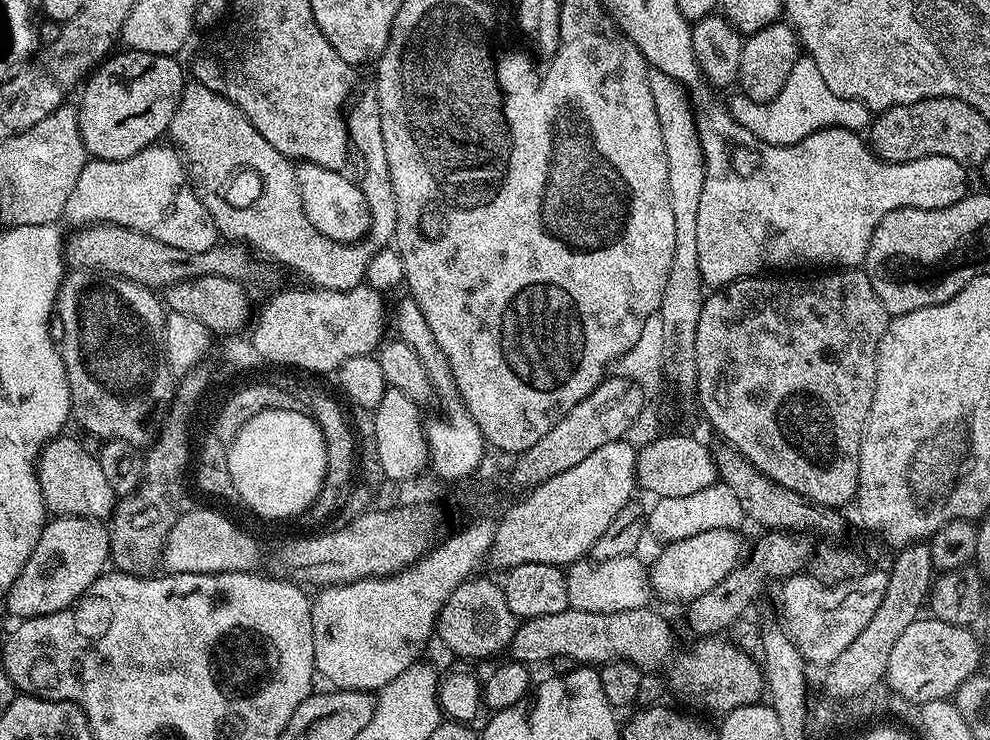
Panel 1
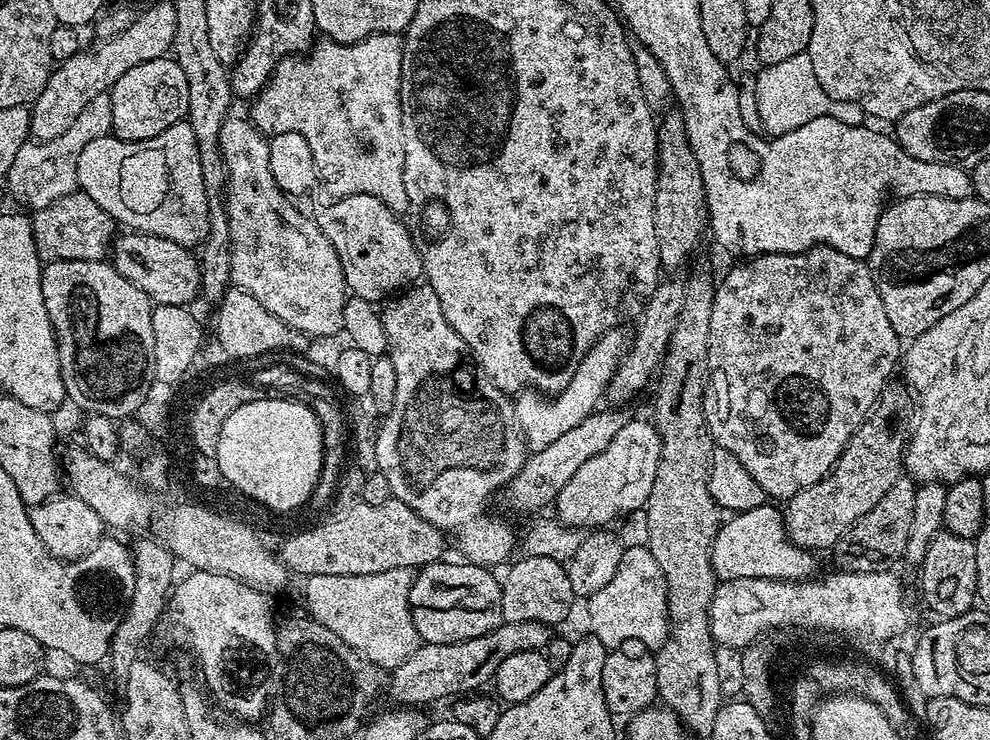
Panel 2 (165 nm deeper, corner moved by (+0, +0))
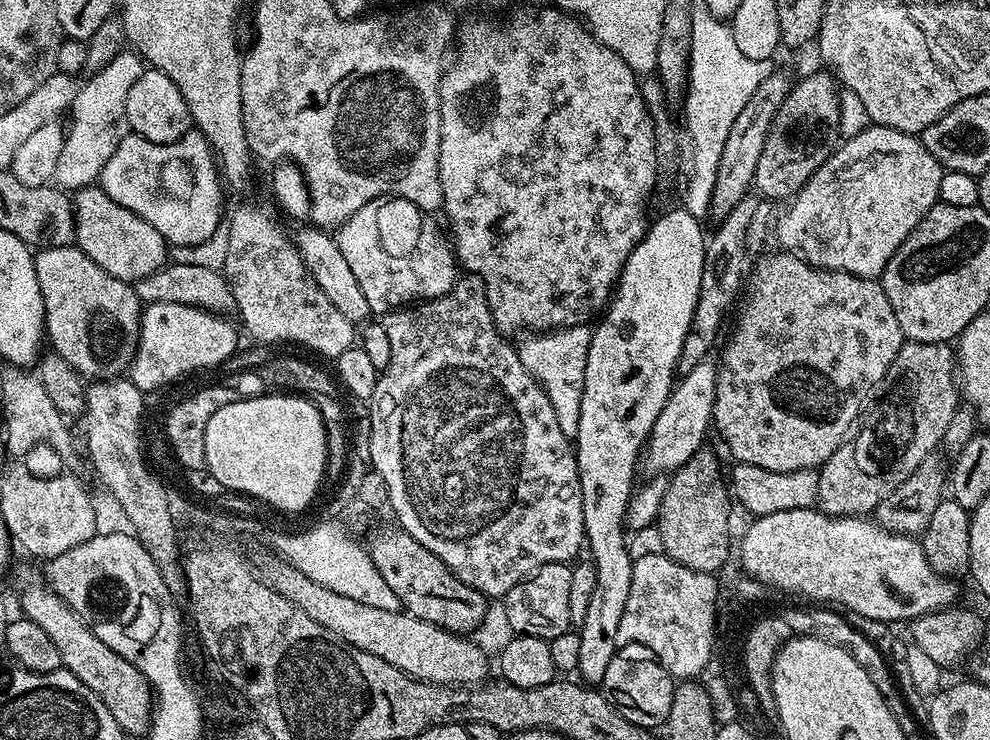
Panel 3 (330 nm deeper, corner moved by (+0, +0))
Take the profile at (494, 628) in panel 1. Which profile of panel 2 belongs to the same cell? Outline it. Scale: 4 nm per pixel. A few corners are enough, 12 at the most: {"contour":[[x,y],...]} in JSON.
{"contour":[[425,564],[410,590],[426,644],[505,623],[487,567]]}

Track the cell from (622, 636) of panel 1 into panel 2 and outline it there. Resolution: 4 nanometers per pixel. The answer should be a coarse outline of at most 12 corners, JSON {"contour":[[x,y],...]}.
{"contour":[[505,622],[466,642],[421,643],[386,696],[420,706],[475,693],[553,629]]}

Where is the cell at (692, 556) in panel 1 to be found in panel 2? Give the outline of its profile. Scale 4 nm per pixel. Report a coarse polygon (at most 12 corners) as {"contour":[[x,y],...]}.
{"contour":[[772,502],[725,519],[712,543],[720,582],[806,580]]}

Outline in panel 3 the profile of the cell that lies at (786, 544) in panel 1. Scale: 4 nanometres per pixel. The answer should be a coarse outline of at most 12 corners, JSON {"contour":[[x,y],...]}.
{"contour":[[905,341],[820,466],[828,516],[873,513],[960,406],[948,344]]}

